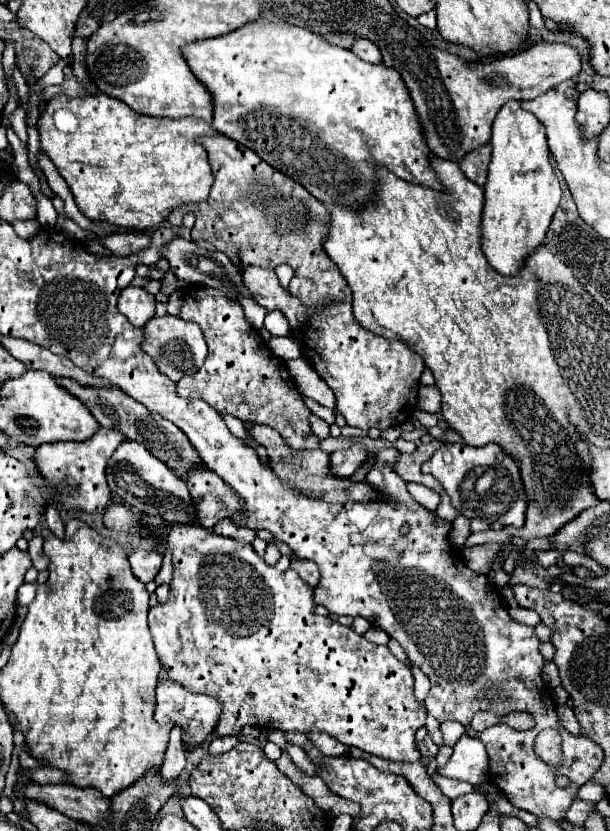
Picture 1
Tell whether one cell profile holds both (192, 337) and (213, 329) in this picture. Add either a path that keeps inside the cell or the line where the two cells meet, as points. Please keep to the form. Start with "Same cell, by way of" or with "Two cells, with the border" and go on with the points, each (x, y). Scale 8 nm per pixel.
Two cells, with the border (186, 376), (197, 373), (197, 370), (202, 369), (203, 362), (208, 354), (208, 346), (201, 327), (195, 324), (195, 322), (183, 320), (179, 315)

